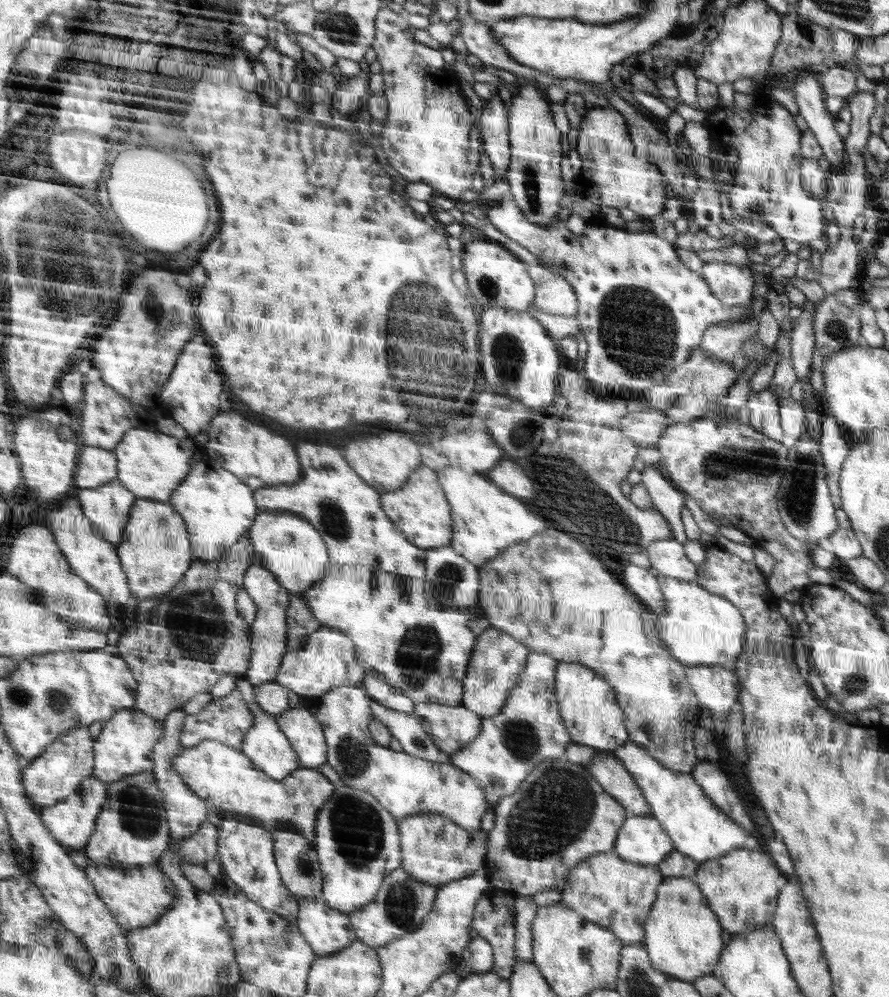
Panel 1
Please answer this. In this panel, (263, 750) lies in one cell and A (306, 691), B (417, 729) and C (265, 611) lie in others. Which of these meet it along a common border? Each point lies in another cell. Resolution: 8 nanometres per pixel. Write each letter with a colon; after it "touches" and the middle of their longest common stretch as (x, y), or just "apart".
A: apart
B: apart
C: touches (250, 681)

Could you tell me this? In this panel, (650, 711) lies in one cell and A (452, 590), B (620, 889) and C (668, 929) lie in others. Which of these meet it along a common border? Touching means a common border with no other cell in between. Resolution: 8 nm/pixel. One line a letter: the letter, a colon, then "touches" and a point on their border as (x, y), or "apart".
A: touches (480, 585)
B: apart
C: apart

